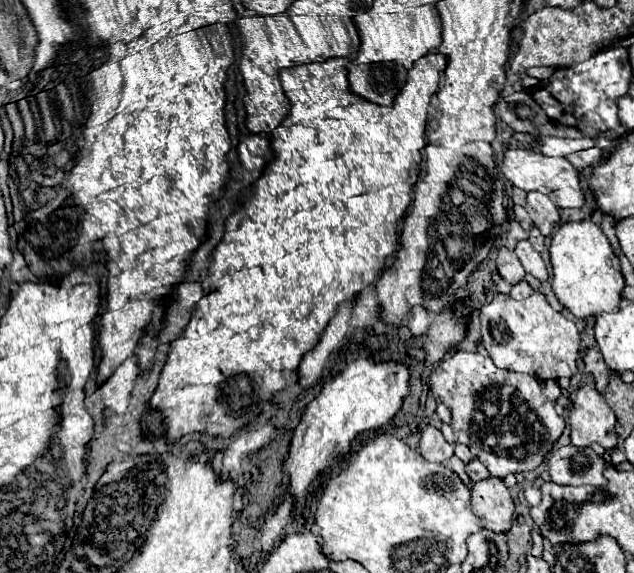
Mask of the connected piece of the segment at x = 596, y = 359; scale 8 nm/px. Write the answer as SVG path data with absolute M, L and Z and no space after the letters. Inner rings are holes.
M594 347L594 349L588 349L588 353L584 355L584 371L594 375L598 391L604 391L604 389L606 389L606 385L608 385L608 373L610 373L610 369L606 367L606 363L604 363L604 357L602 357L600 349L596 349L596 347Z

